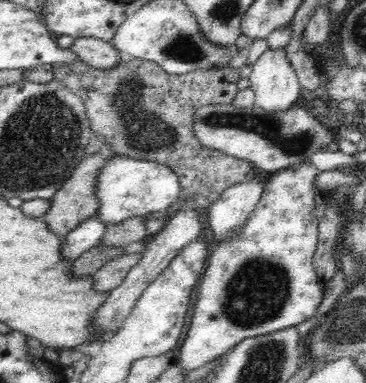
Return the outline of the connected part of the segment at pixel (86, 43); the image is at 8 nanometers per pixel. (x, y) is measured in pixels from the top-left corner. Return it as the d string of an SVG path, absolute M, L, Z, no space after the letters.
M75 38L71 48L73 53L77 53L79 60L93 68L109 70L119 64L125 56L121 54L110 41L95 38Z

